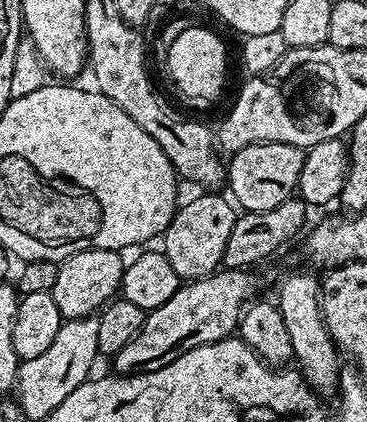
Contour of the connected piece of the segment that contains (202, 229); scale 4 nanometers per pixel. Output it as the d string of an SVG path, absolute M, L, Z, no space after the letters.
M201 194L205 195L197 195L190 203L182 202L178 206L163 236L163 254L183 281L205 279L222 266L223 249L227 249L227 240L231 238L231 229L235 229L238 216L234 204L224 194Z

